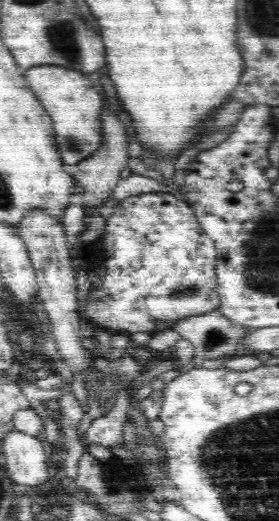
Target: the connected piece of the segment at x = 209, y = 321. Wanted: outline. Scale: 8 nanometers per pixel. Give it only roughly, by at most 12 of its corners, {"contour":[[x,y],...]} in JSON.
{"contour":[[218,310],[185,317],[176,333],[201,359],[241,355],[253,333]]}

